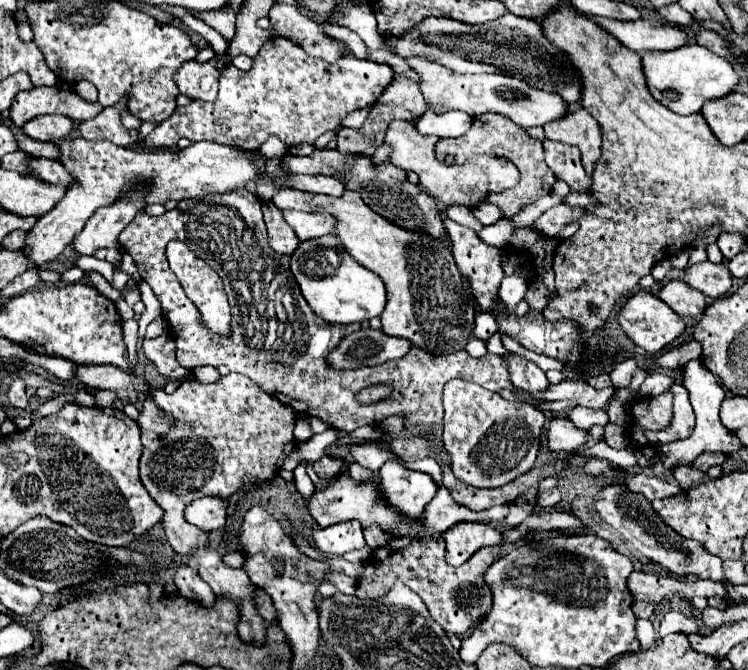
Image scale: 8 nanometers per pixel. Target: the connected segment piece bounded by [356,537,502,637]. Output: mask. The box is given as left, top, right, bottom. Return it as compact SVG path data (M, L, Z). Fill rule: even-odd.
M398 537L390 541L386 547L376 549L370 559L364 563L362 579L358 581L358 599L378 599L392 589L394 581L402 581L416 595L422 597L434 621L438 621L446 633L466 635L470 633L482 619L488 617L492 609L492 589L484 581L490 565L500 557L500 547L482 547L478 549L464 565L450 567L444 561L444 539L412 539Z

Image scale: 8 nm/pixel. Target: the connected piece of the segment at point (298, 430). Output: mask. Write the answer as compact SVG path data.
M300 417L296 421L296 427L294 427L294 437L296 441L308 441L312 437L312 429L310 429L310 423L306 417Z

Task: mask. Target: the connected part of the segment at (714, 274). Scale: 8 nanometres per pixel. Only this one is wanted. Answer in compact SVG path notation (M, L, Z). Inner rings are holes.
M702 261L686 269L684 281L712 299L722 297L732 287L732 275L728 267L724 263L710 263L710 261Z

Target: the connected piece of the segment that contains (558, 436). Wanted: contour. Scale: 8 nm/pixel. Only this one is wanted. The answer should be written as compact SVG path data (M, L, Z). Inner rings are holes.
M558 417L548 427L548 447L552 451L574 451L588 443L590 435L586 429L578 429L570 419Z

